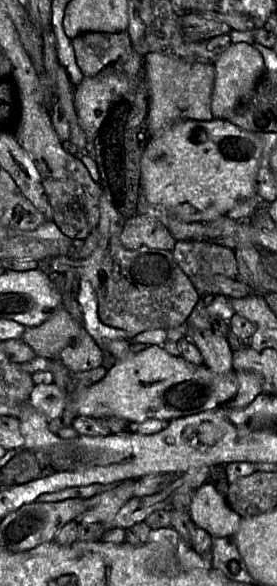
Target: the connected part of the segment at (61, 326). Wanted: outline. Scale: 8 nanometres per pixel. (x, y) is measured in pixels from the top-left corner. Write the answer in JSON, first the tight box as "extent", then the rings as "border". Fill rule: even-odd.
{"extent":[21,308,103,371],"border":[[[65,308],[58,309],[48,320],[37,327],[27,328],[21,337],[36,354],[46,359],[56,359],[71,371],[88,371],[102,366],[103,352],[81,324]]]}

